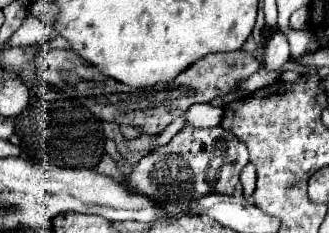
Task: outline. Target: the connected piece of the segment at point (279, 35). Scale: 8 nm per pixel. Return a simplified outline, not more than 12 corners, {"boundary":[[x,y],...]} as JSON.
{"boundary":[[277,29],[267,45],[263,65],[269,71],[289,61],[289,41]]}

